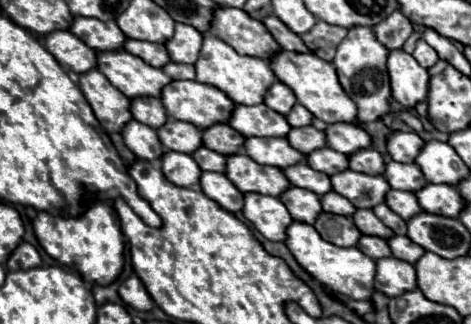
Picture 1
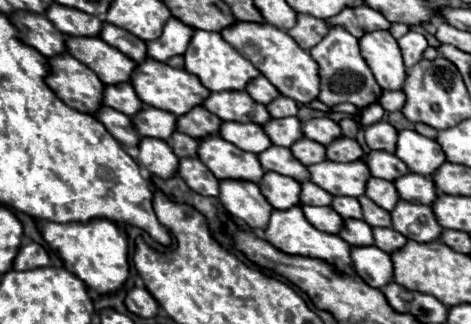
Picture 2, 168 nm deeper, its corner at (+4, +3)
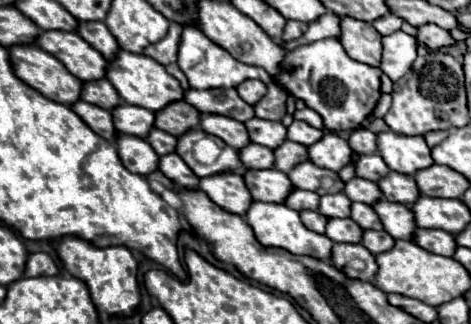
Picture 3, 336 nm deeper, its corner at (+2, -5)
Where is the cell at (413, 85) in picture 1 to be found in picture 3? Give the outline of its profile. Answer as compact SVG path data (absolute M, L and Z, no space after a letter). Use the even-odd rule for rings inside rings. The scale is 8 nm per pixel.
M342 18L342 36L340 36L342 46L346 48L348 56L380 68L382 62L382 36L372 24L354 20L354 18Z

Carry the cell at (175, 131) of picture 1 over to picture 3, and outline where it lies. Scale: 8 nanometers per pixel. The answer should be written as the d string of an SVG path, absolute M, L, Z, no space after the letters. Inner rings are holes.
M120 104L116 110L112 110L112 116L114 116L114 126L118 132L138 136L138 138L148 138L148 134L154 130L156 114L146 108Z

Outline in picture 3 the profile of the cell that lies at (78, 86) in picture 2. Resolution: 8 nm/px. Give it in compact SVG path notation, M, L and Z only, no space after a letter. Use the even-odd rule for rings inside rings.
M10 48L10 56L14 56L14 68L18 68L18 76L26 80L34 90L42 92L42 96L60 102L64 106L72 106L80 102L82 96L82 80L66 70L66 66L52 54L38 48Z

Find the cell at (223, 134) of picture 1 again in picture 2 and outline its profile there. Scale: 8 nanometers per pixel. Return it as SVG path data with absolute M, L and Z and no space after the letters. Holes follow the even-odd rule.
M196 106L192 108L192 112L186 112L184 116L176 118L176 130L198 140L208 134L218 134L220 118L208 112L204 106Z

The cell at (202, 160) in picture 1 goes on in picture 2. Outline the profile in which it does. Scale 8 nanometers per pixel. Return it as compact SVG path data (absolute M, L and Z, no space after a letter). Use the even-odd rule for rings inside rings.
M178 130L170 136L168 144L170 144L170 148L174 150L174 154L176 154L178 158L190 158L190 156L194 158L194 156L196 156L196 150L198 150L198 142L196 142L192 136L182 134L182 132L178 132Z

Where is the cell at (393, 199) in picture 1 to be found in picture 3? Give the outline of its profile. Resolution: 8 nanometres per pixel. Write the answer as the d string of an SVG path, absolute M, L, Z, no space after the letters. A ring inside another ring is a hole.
M354 176L350 182L346 182L344 192L352 202L364 202L368 206L374 206L376 202L382 200L382 190L378 188L378 184L358 178L358 176Z

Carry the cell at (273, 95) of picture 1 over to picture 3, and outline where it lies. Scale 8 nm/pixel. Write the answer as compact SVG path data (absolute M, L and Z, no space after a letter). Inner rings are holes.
M246 80L246 84L240 84L238 88L238 94L240 94L240 98L244 100L244 102L248 102L248 104L256 104L256 102L260 102L264 96L266 96L266 86L260 82L260 80Z

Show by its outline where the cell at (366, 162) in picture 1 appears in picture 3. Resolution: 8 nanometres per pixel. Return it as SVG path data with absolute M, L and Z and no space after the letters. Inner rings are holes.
M326 132L322 140L308 146L308 154L316 166L340 172L346 164L350 164L352 150L344 138L332 134L332 132Z

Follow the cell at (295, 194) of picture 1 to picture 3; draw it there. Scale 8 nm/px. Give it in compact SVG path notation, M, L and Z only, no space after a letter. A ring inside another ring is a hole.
M248 170L244 174L244 182L258 202L270 202L270 204L284 204L294 186L290 184L290 178L276 170Z

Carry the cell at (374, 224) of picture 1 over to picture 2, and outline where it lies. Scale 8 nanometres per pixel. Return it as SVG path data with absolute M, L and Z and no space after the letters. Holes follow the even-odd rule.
M334 196L332 208L346 220L346 218L362 218L362 208L356 198L350 196Z

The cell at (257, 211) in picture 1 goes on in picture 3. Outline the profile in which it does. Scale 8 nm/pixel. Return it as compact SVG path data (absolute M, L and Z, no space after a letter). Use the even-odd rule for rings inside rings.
M216 174L200 180L200 190L208 194L208 198L224 208L226 212L246 216L248 208L252 206L250 190L244 184L244 178L238 174Z

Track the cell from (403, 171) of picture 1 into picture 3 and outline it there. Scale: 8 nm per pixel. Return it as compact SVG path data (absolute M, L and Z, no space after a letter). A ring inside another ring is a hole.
M376 154L360 156L360 160L356 162L356 176L360 176L360 178L378 182L378 180L382 180L388 174L390 174L390 168L382 160L382 156L376 156Z

